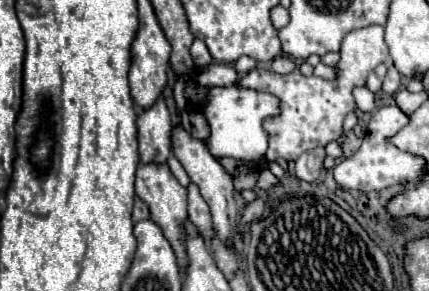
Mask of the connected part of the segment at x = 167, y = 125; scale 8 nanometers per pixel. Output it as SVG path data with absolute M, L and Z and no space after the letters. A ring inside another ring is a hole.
M164 98L138 116L138 144L144 164L166 164L172 152L172 122Z

